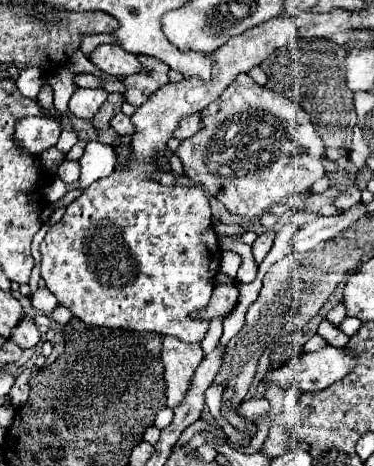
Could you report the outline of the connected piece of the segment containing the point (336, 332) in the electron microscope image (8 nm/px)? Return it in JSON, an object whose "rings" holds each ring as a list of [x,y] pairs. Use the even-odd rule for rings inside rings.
{"rings":[[[324,319],[324,321],[320,323],[318,333],[320,333],[330,345],[334,345],[334,347],[346,347],[348,341],[350,341],[350,337],[348,337],[346,333],[342,333],[342,331],[338,329],[338,325],[330,323],[328,319]]]}

